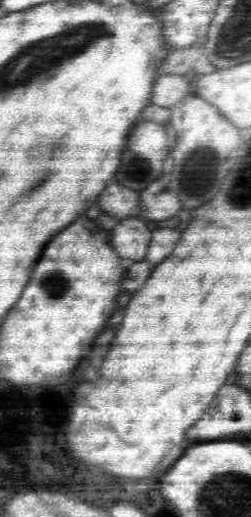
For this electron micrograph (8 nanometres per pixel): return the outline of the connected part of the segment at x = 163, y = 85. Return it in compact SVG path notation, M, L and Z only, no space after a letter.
M162 74L151 89L151 104L170 108L189 95L190 88L192 85L183 74Z

